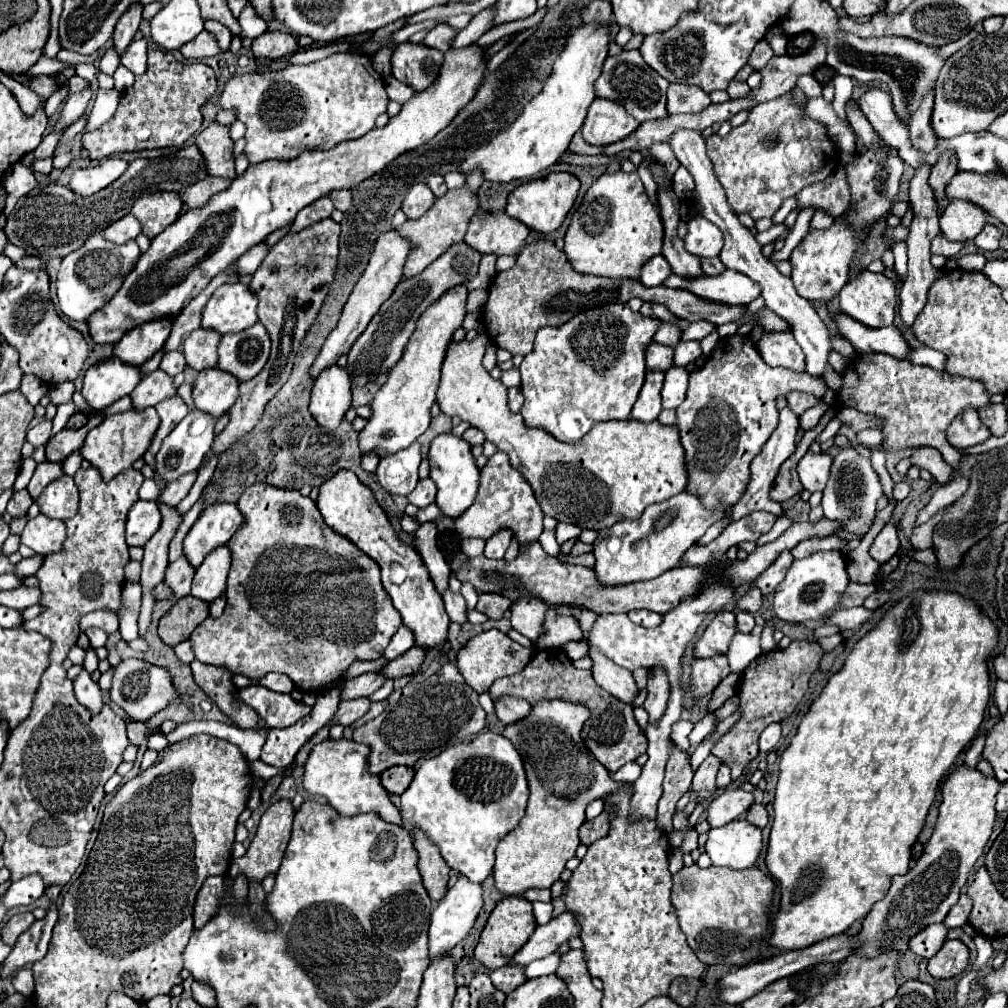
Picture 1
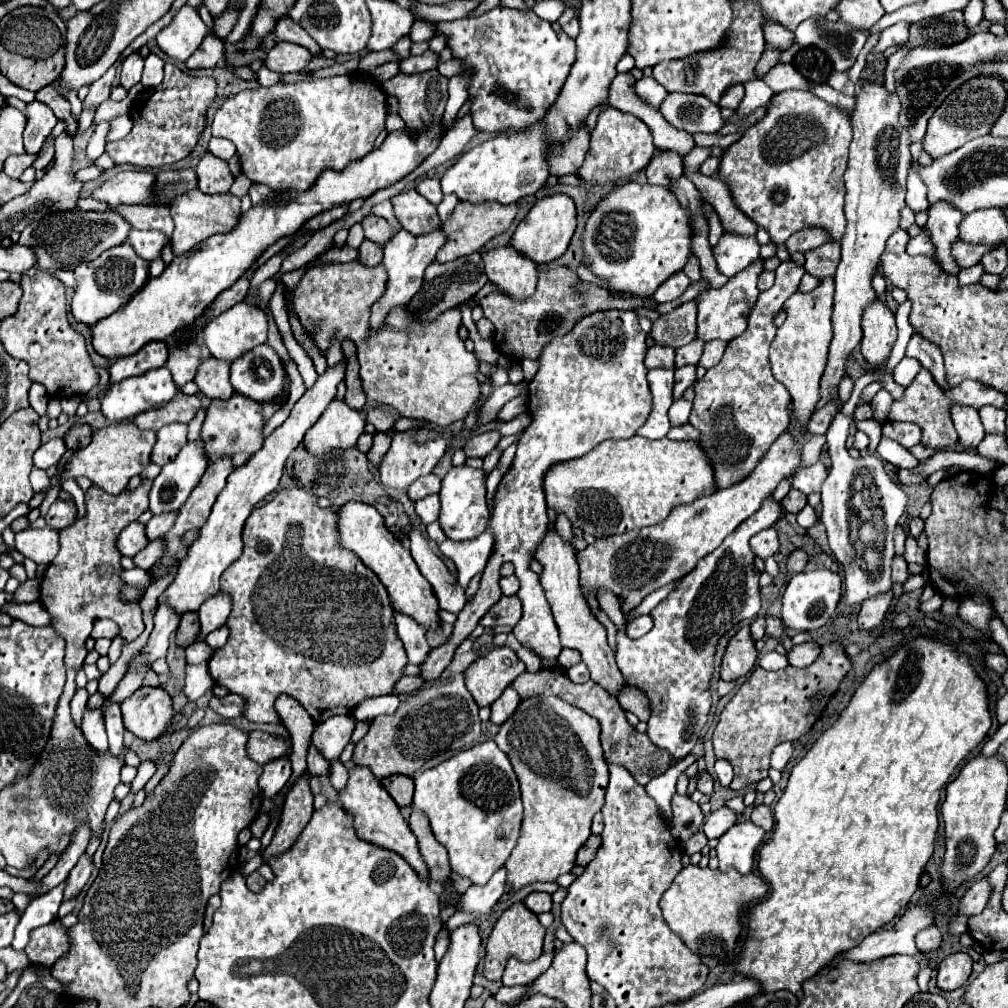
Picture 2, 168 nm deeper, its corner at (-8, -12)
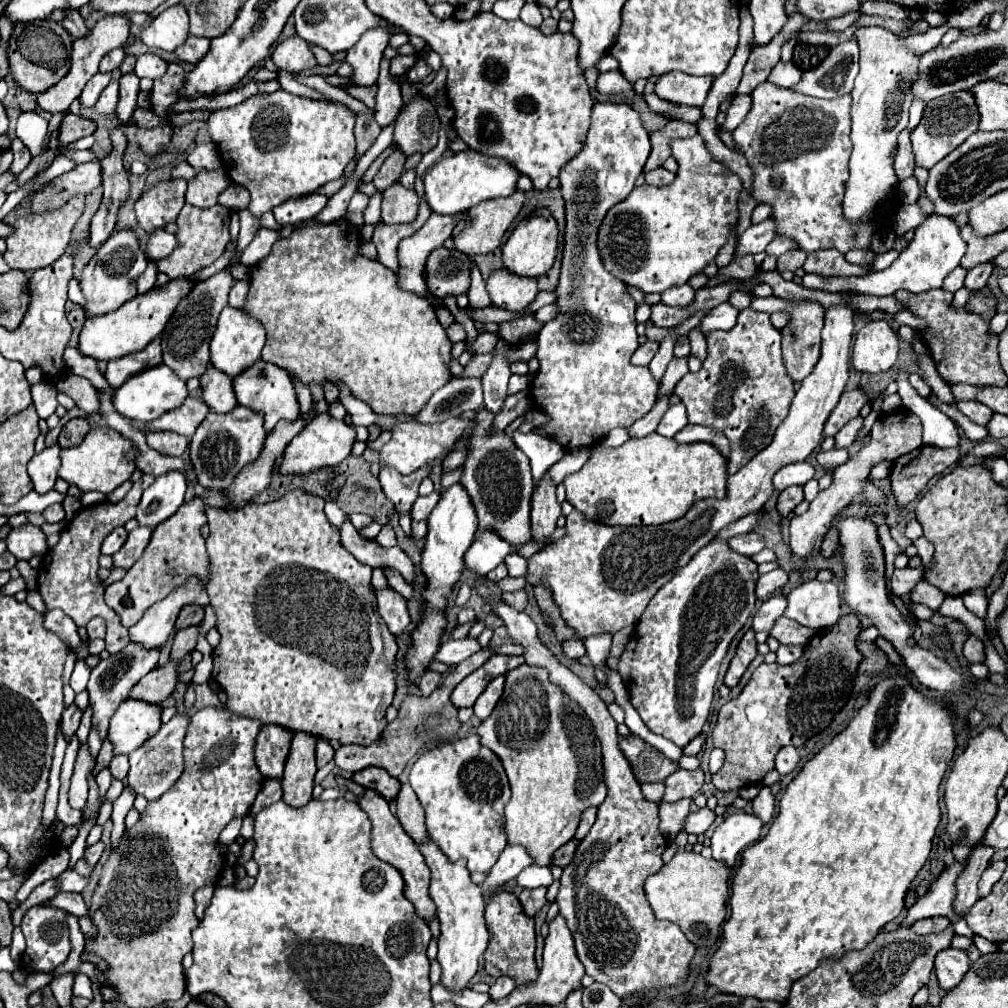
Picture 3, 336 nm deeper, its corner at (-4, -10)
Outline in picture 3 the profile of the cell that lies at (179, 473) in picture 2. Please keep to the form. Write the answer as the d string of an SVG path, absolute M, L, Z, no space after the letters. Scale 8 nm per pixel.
M165 474L163 478L157 478L143 492L135 520L141 526L149 526L149 528L155 528L157 524L165 522L183 504L185 490L187 490L187 482L185 476L181 474Z

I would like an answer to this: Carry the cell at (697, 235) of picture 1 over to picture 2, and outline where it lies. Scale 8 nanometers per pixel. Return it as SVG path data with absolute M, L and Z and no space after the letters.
M723 234L717 246L713 246L713 256L719 270L731 278L759 258L759 242L751 236Z

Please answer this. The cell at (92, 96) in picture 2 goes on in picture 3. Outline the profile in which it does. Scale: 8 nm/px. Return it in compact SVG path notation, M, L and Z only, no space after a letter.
M115 48L115 50L111 50L103 60L101 60L101 68L103 68L103 64L107 64L107 68L111 66L113 70L115 68L119 68L121 66L121 62L123 62L123 58L125 58L125 52L123 52L123 48Z

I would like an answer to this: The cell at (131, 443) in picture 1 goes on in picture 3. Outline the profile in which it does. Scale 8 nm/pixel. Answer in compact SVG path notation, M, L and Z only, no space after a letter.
M107 426L91 428L79 446L61 450L59 478L63 478L67 484L77 486L81 492L97 490L103 494L111 494L117 486L121 486L125 480L131 478L133 470L135 470L133 444L127 438L123 438L117 430Z

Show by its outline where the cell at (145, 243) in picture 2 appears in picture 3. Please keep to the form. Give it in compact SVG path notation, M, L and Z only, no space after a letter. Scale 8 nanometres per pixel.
M159 230L159 234L149 236L147 254L149 254L151 260L161 260L161 258L167 258L177 246L179 246L179 242L173 234L169 234L165 230Z

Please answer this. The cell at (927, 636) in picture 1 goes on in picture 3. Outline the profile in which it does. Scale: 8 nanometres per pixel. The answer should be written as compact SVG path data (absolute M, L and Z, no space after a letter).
M901 676L885 678L883 682L879 682L877 688L869 694L869 700L865 702L865 706L851 720L851 724L841 734L837 734L833 742L827 744L817 756L807 760L803 770L787 786L781 798L781 810L777 818L773 820L767 836L747 846L747 850L743 850L741 866L737 868L733 876L733 884L731 884L731 900L729 900L731 916L723 926L721 946L711 956L705 982L709 986L719 988L719 992L723 994L735 994L741 998L757 998L757 1000L775 1000L783 1004L789 998L793 982L807 976L811 970L815 970L821 960L825 958L839 960L845 952L863 950L887 922L895 920L901 914L905 894L911 882L915 880L917 872L923 868L925 860L929 858L935 828L941 820L939 784L949 768L953 752L955 752L955 736L953 736L953 716L949 708L945 708L939 702L931 702L923 698L921 692L909 686L909 682Z

